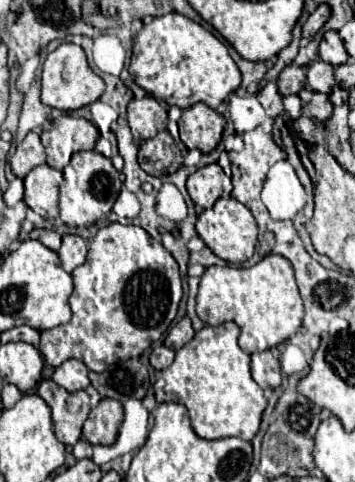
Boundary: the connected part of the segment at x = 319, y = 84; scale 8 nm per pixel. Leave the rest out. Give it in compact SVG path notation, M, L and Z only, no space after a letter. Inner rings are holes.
M312 61L308 65L308 87L328 95L334 87L334 67L324 61Z

